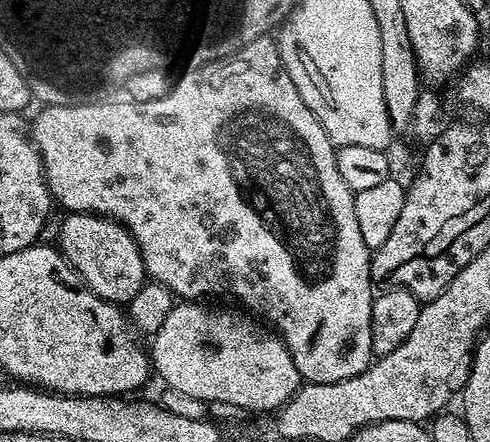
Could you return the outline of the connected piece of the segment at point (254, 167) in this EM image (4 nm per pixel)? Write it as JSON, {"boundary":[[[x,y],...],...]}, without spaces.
{"boundary":[[[270,36],[257,38],[231,53],[228,58],[210,60],[185,72],[187,74],[179,82],[175,81],[164,97],[151,102],[105,100],[89,105],[43,105],[34,122],[32,118],[32,137],[42,157],[51,199],[57,205],[59,202],[63,211],[71,214],[99,214],[101,218],[119,222],[136,240],[147,275],[153,281],[167,286],[175,299],[202,300],[205,294],[231,294],[239,298],[247,311],[269,323],[282,339],[296,364],[299,379],[316,384],[332,384],[364,372],[372,361],[372,304],[376,297],[370,277],[372,252],[360,237],[355,192],[340,176],[336,147],[328,132],[324,132],[320,120],[316,120],[312,108],[308,108],[300,92],[296,92],[296,84],[292,84],[292,76],[288,76],[282,63],[277,41]]]}

